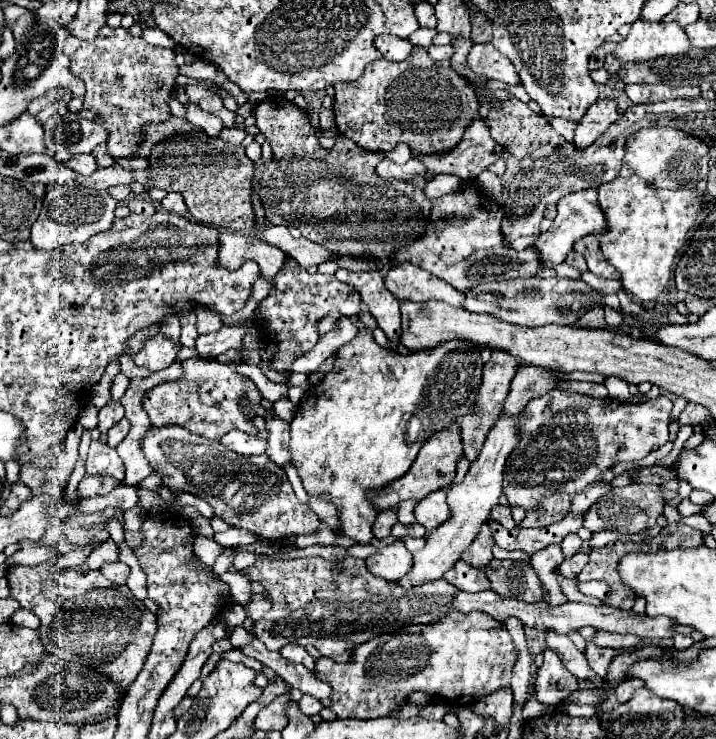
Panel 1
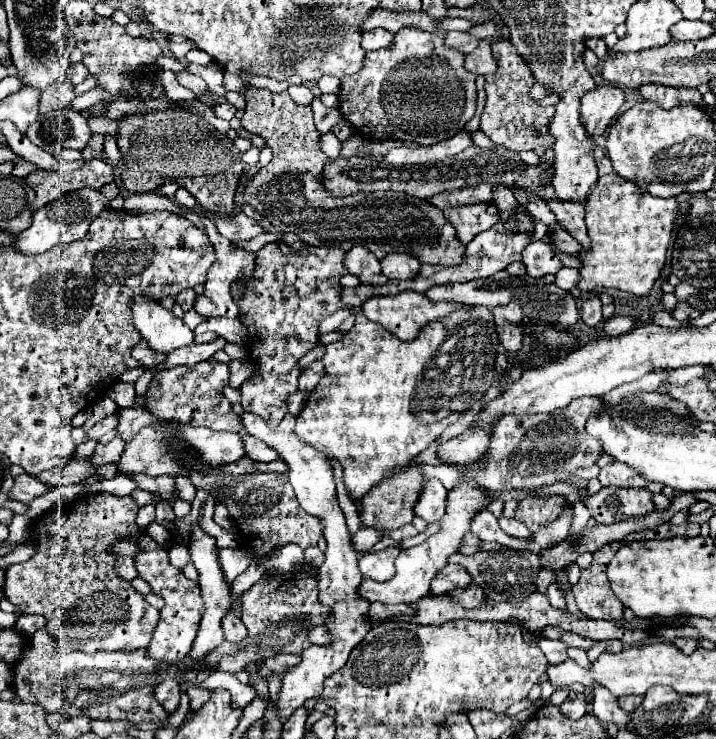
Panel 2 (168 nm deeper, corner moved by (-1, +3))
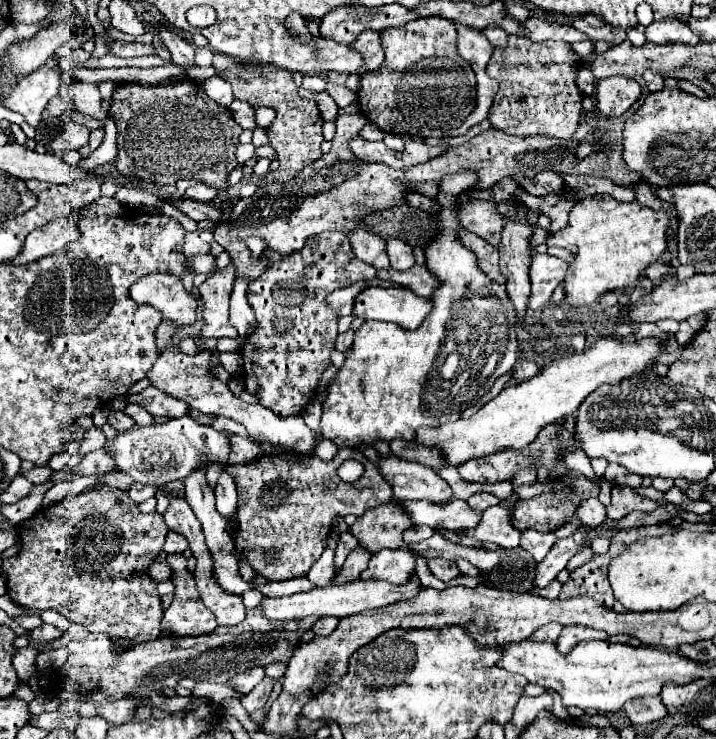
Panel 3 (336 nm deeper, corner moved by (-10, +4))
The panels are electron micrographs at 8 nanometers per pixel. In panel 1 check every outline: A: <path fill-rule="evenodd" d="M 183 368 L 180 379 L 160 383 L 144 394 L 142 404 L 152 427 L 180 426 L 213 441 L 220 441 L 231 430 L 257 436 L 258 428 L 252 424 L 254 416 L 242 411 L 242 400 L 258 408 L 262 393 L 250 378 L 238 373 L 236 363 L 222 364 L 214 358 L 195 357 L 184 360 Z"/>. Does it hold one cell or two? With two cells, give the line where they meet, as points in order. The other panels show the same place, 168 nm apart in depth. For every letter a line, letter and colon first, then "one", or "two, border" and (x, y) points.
A: one

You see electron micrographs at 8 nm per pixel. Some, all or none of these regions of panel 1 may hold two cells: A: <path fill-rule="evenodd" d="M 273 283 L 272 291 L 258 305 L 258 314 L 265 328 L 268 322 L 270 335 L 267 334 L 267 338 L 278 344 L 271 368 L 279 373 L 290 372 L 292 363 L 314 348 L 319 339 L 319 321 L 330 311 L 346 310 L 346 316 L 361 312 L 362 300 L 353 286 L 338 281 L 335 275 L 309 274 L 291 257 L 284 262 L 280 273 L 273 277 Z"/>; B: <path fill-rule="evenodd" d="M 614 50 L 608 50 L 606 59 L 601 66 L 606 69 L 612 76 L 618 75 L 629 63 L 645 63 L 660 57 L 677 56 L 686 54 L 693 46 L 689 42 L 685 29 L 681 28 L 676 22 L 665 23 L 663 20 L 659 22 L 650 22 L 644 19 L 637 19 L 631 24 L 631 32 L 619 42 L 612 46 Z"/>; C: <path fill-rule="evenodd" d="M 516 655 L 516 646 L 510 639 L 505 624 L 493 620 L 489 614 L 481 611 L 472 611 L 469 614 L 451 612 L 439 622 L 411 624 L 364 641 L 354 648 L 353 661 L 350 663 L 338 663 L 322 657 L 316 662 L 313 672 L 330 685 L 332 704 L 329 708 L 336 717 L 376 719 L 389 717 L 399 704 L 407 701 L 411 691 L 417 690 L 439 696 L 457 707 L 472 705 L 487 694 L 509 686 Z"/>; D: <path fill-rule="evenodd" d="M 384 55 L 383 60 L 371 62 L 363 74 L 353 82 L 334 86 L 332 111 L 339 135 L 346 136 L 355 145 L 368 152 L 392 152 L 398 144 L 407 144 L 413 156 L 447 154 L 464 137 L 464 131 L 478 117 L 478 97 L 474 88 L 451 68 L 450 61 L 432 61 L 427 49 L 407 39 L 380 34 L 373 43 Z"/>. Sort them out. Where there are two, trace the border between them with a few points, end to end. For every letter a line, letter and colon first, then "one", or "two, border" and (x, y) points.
A: one
B: one
C: one
D: two, border (414, 45), (409, 55), (401, 61), (384, 59)

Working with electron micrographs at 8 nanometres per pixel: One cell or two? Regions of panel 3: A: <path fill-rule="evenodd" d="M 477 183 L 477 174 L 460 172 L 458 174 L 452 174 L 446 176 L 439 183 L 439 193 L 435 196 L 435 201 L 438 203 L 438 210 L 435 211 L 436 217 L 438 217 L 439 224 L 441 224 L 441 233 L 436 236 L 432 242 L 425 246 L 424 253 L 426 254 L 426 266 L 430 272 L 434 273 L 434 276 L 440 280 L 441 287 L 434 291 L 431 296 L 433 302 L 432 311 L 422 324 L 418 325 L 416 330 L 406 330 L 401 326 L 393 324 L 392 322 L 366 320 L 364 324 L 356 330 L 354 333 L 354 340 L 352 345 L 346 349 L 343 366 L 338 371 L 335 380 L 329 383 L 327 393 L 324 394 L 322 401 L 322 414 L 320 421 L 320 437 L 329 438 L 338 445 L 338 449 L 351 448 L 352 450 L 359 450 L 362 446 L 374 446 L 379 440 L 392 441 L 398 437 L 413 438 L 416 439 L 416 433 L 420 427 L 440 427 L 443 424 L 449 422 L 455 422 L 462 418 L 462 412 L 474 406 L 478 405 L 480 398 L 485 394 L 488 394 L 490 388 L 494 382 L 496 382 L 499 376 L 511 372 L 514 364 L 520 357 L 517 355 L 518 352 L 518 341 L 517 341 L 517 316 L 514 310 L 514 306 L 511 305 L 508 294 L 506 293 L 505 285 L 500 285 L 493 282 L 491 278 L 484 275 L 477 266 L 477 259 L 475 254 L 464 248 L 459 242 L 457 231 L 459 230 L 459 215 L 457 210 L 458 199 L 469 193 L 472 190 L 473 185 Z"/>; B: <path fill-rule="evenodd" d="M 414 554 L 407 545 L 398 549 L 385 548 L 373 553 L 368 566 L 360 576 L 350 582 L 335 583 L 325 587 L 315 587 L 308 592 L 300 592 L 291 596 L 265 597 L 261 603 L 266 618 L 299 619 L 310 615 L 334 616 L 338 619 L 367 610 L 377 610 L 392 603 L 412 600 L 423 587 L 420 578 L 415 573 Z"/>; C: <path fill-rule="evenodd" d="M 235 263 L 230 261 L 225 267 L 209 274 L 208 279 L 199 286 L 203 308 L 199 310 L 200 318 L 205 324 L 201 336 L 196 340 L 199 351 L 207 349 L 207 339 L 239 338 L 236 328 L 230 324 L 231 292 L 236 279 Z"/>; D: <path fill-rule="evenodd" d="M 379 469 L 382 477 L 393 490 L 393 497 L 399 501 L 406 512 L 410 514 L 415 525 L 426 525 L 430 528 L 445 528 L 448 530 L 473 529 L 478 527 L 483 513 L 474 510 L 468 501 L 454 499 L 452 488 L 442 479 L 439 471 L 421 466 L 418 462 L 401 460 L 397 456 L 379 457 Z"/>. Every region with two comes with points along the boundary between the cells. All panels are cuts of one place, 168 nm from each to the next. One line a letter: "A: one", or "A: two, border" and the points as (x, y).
A: one
B: two, border (415, 573), (401, 584), (389, 583), (381, 579), (359, 577)
C: one
D: two, border (452, 499), (444, 504), (431, 503), (426, 500), (402, 500), (400, 502)

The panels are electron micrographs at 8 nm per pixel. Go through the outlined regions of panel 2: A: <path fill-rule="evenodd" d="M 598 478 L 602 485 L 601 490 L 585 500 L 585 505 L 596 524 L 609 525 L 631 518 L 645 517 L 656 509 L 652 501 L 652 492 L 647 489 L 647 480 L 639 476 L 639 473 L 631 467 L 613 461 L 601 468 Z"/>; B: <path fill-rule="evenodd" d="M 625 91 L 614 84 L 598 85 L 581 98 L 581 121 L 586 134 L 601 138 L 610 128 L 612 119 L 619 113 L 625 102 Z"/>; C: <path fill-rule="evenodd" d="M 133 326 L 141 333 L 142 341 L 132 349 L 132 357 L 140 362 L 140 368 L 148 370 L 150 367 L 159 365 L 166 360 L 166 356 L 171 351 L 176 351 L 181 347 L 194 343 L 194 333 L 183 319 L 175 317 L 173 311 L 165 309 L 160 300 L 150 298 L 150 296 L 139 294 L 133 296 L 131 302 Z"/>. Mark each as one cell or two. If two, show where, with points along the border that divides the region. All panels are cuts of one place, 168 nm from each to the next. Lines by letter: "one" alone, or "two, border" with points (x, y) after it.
A: two, border (602, 486), (615, 485), (646, 488)
B: one
C: two, border (142, 340), (156, 352), (166, 355)

